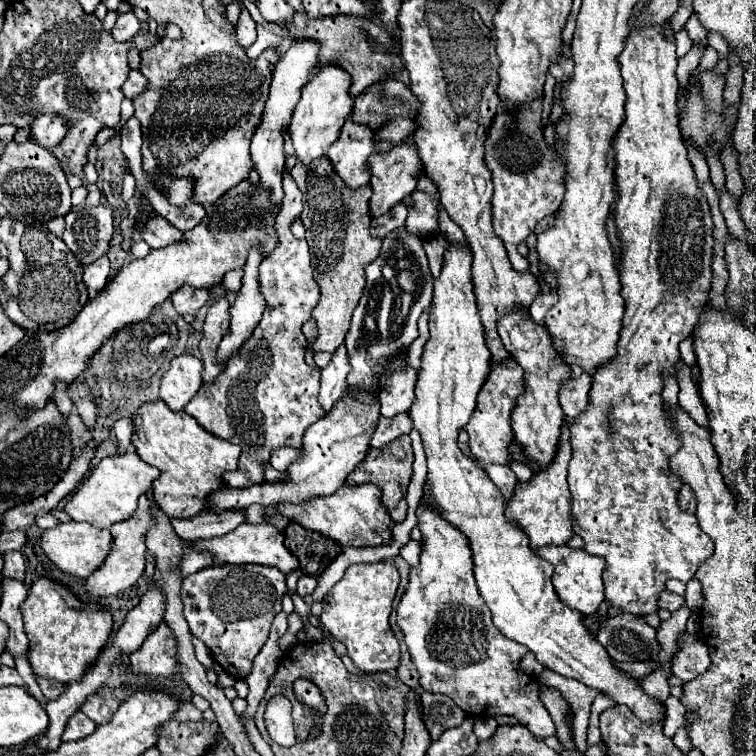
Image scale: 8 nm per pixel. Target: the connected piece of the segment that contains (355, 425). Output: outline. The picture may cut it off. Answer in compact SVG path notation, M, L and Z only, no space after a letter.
M379 388L373 394L373 404L363 404L353 396L353 392L345 390L341 400L325 414L321 420L317 420L313 426L307 428L303 438L303 458L293 462L287 470L287 482L263 482L249 488L221 488L213 494L211 506L207 512L223 512L223 510L245 510L251 504L279 504L279 502L303 502L319 494L333 494L337 486L341 486L347 478L347 474L365 458L371 436L375 432L377 420L379 420Z

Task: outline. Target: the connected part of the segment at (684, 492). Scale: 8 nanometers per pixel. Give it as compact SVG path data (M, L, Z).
M683 484L683 488L679 490L679 506L685 510L685 512L695 512L697 510L697 504L695 504L695 494L691 492L689 484Z

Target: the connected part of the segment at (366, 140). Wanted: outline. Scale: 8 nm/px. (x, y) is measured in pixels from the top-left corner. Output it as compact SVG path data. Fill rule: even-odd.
M345 120L341 128L341 136L331 144L327 156L337 170L337 174L351 188L359 188L369 182L369 166L367 160L377 152L377 140L373 128L367 124L355 124L353 120Z

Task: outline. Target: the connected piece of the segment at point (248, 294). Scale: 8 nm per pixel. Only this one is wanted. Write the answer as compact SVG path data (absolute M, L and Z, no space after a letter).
M253 248L249 252L247 264L245 264L245 276L243 276L243 286L237 292L237 300L231 306L231 332L229 336L223 338L219 350L217 350L217 360L225 362L233 352L239 350L239 346L253 334L253 328L263 316L265 310L265 300L259 292L259 282L257 282L257 266L263 260L263 256Z

